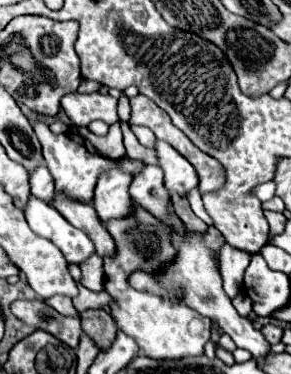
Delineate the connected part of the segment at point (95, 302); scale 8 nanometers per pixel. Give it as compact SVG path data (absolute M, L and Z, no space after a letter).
M77 282L77 288L79 288L79 294L73 298L73 306L75 306L77 312L89 310L89 308L103 308L103 306L107 306L111 302L111 298L109 298L109 294L105 290L97 294L97 292L87 290L79 282Z

